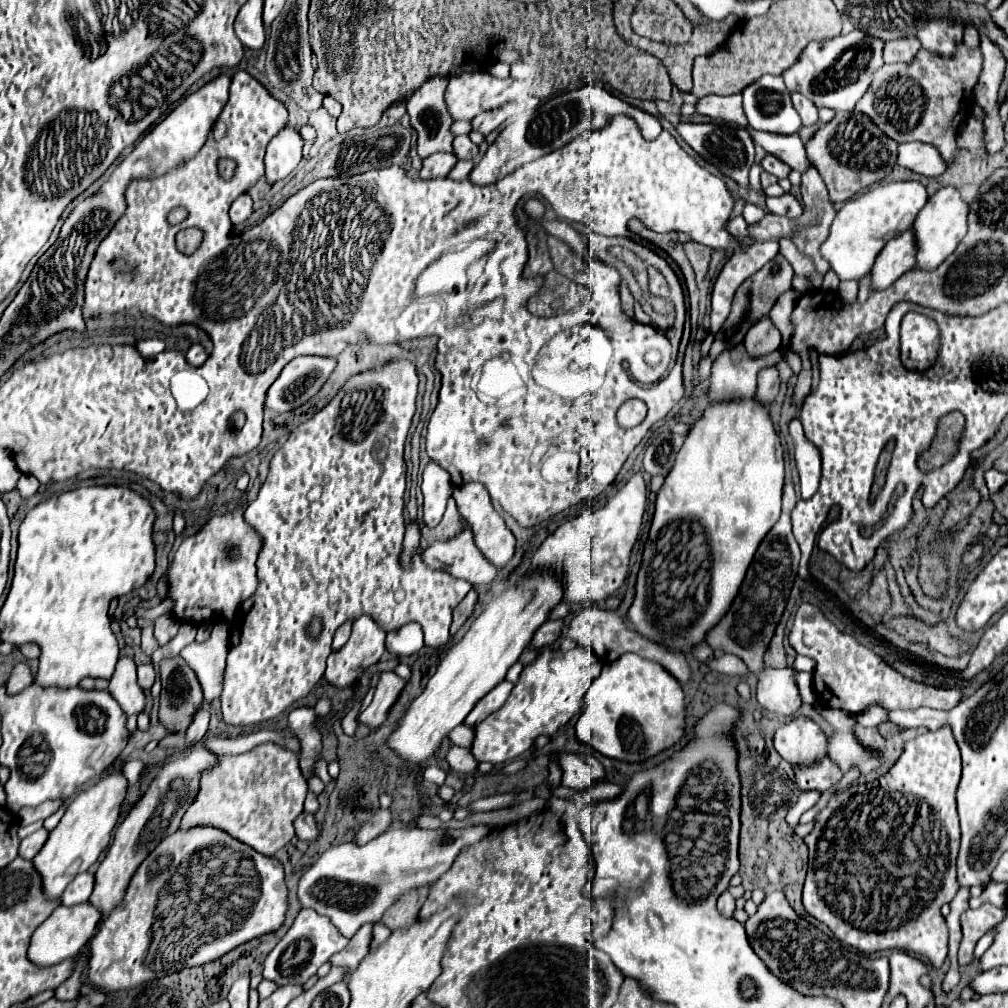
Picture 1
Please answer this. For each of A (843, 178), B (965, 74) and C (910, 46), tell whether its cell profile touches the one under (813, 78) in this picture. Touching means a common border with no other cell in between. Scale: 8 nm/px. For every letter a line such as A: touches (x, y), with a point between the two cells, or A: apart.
A: touches (845, 110)
B: touches (869, 86)
C: touches (882, 52)

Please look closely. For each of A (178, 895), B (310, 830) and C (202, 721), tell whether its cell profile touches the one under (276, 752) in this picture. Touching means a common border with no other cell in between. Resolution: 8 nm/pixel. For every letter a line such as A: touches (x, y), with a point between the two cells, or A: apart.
A: touches (231, 837)
B: touches (293, 822)
C: apart

